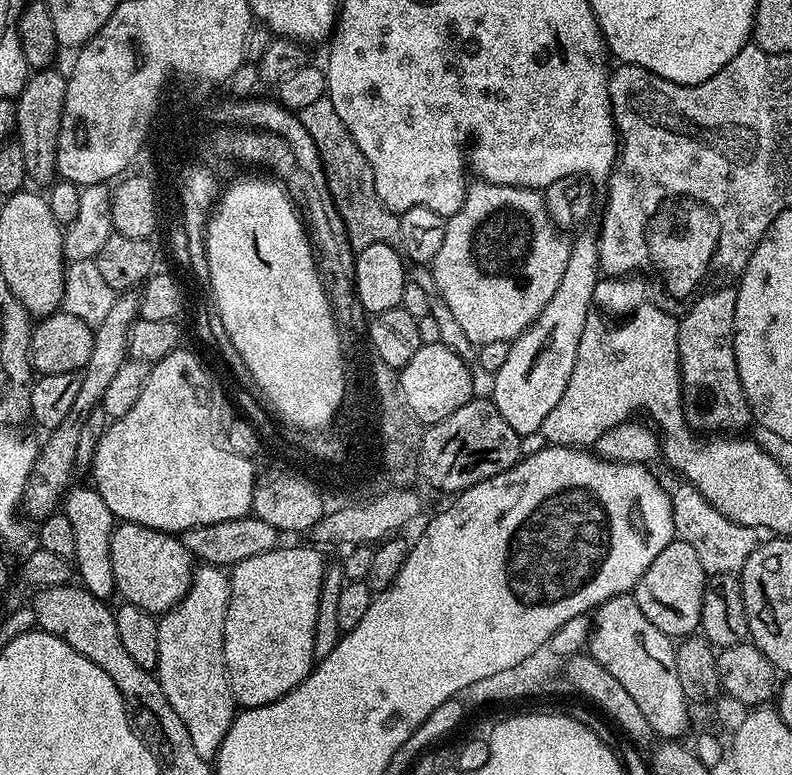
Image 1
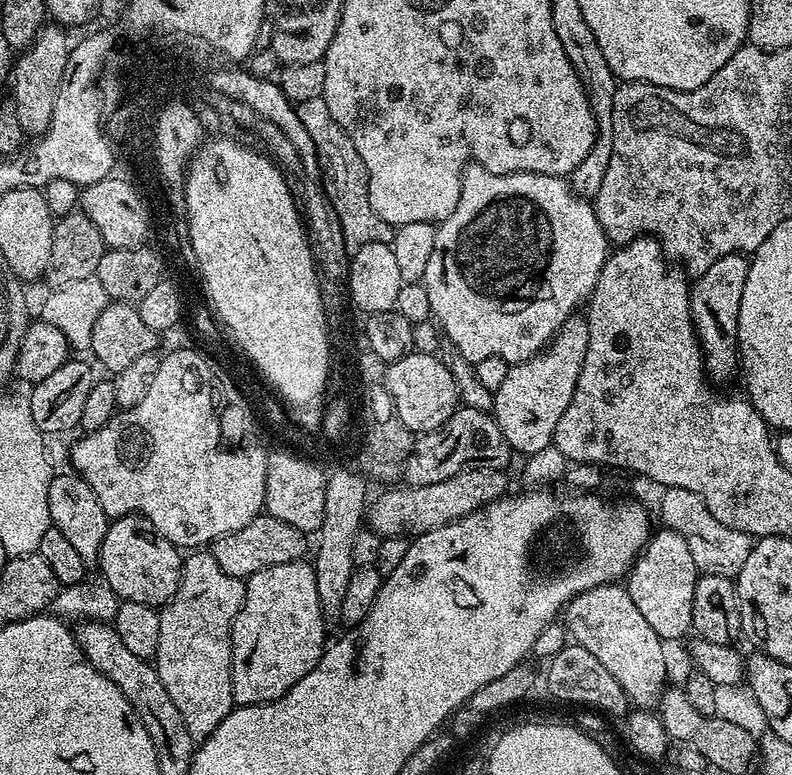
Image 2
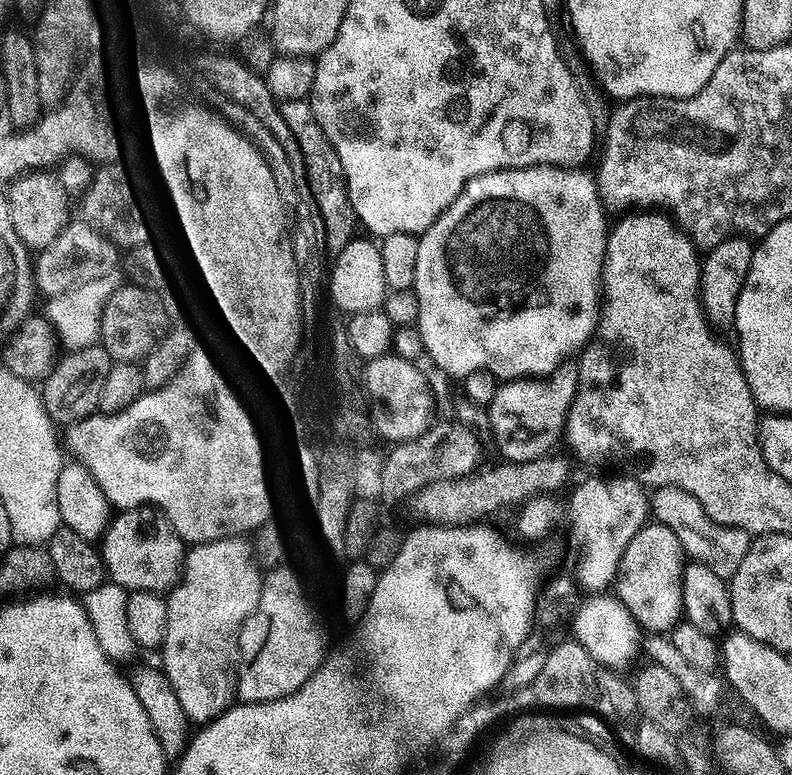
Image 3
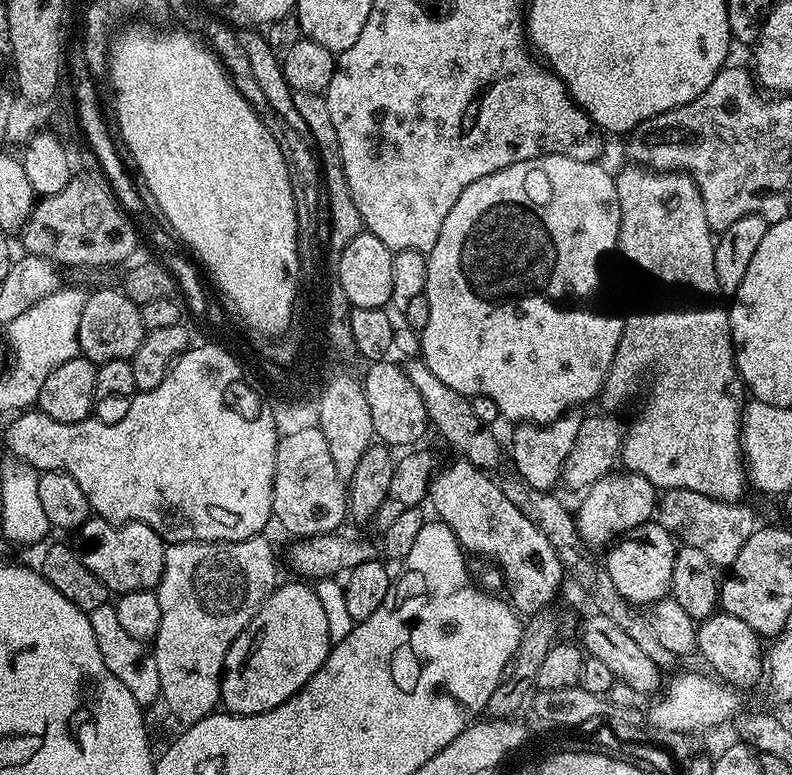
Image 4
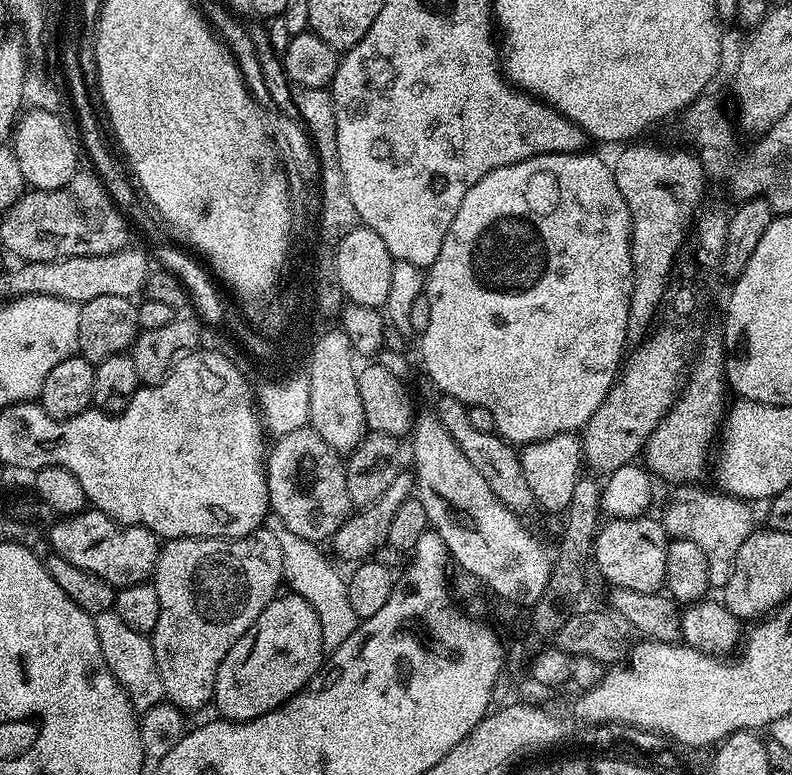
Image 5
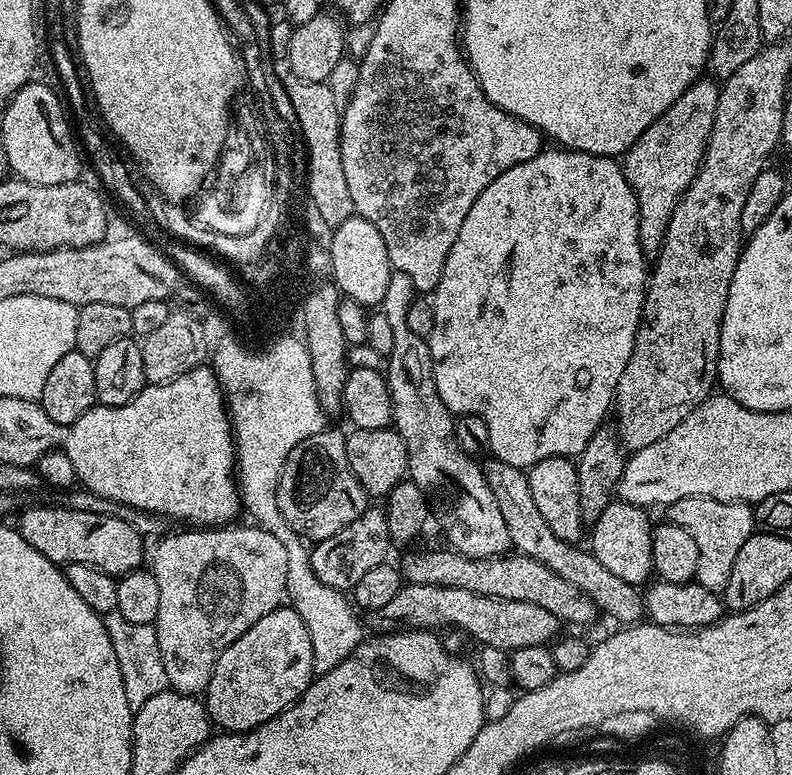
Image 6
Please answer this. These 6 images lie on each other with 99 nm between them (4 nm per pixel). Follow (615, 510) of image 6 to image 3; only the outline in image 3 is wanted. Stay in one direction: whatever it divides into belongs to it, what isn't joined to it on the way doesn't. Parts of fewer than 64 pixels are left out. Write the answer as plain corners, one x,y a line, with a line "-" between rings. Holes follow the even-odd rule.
648,522
638,530
622,554
614,583
614,595
647,633
668,634
681,623
684,610
682,574
685,563
684,547
678,542
674,530
655,522

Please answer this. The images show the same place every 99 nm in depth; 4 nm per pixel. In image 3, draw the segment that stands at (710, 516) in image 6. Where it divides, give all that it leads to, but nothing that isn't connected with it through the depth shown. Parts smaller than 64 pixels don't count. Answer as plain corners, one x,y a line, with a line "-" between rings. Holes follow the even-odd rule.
678,486
653,488
650,497
651,519
662,526
670,526
685,553
693,561
710,566
710,570
714,570
714,574
718,574
718,578
725,582
731,581
732,576
738,574
738,566
742,558
746,558
746,550
750,550
753,542
753,537
746,530
719,524
710,518
710,514
706,514
702,502
698,502
694,494

